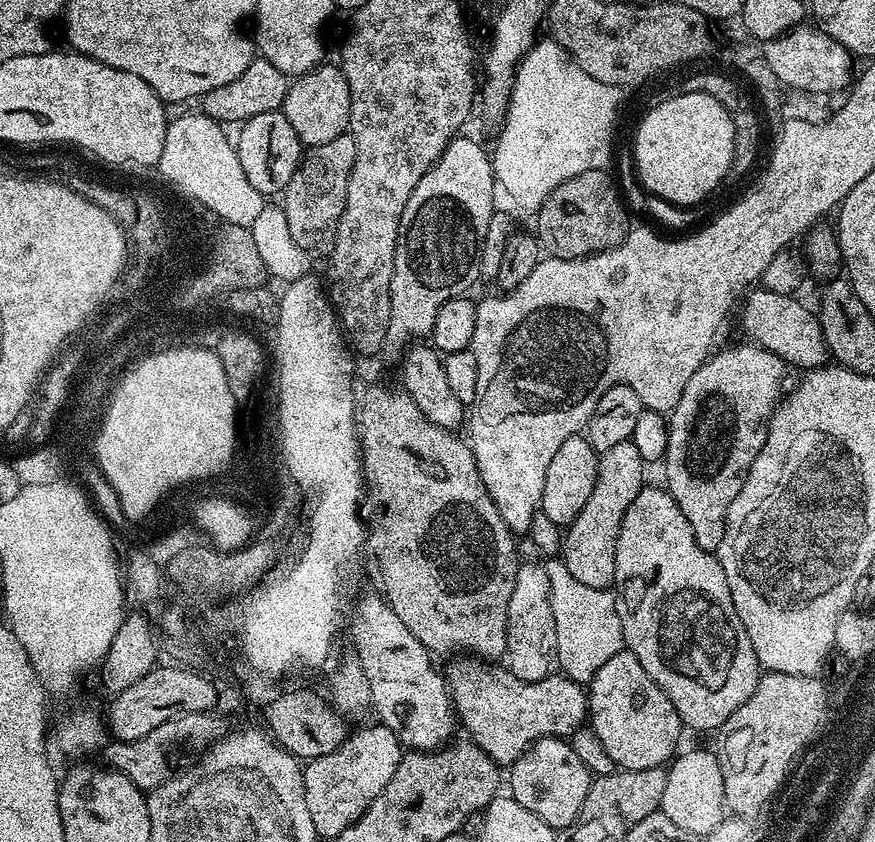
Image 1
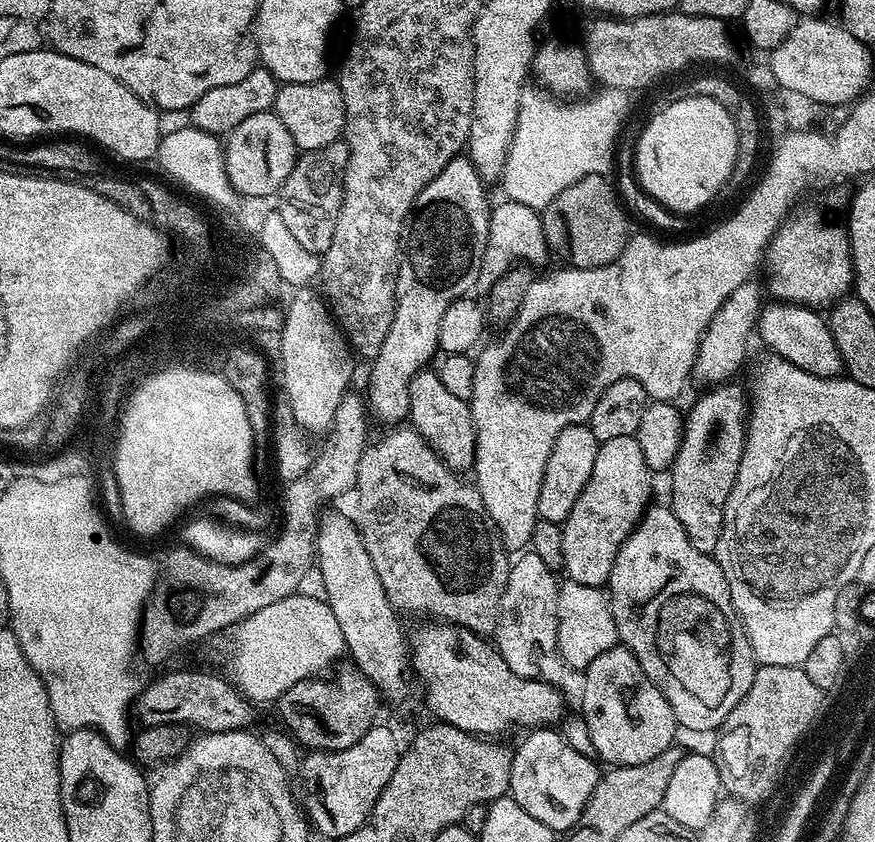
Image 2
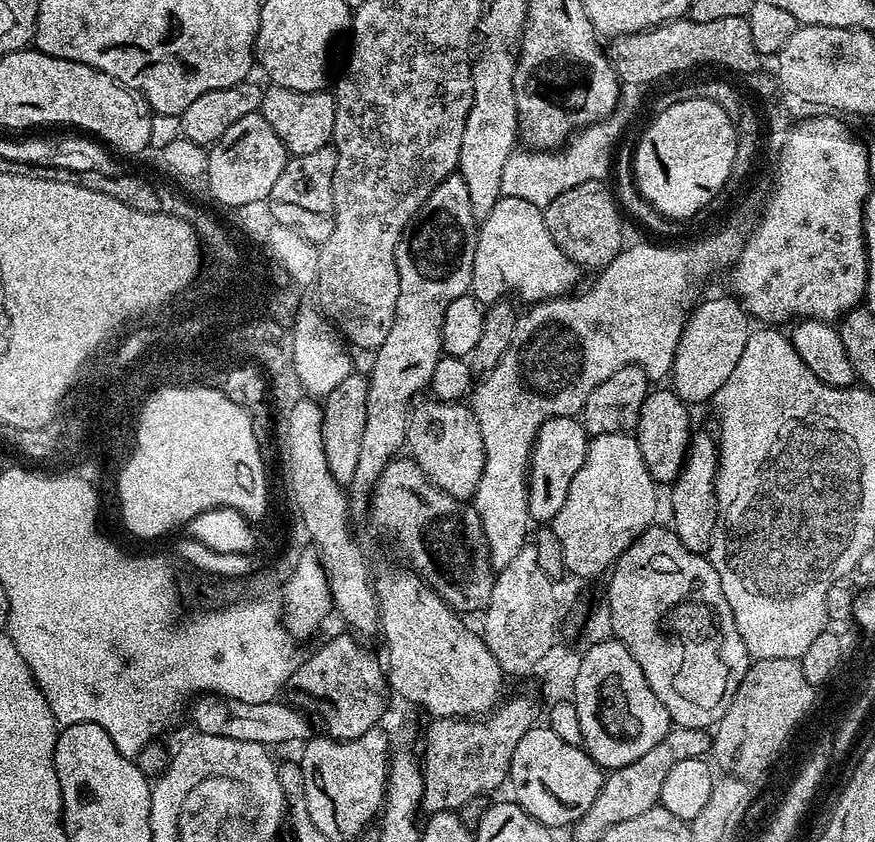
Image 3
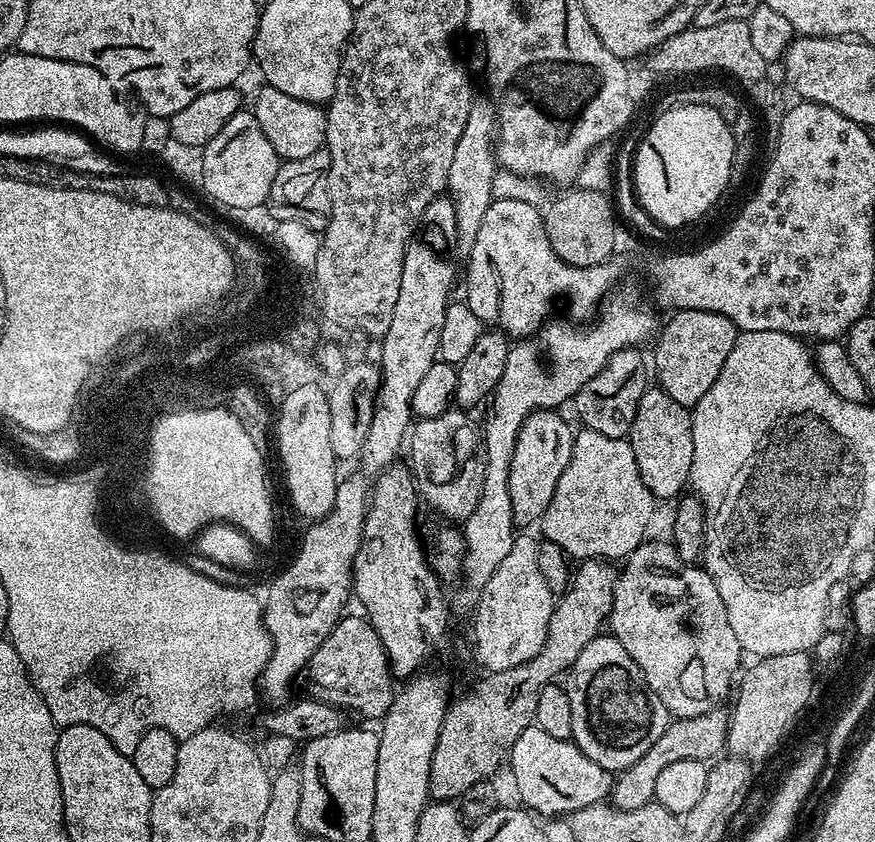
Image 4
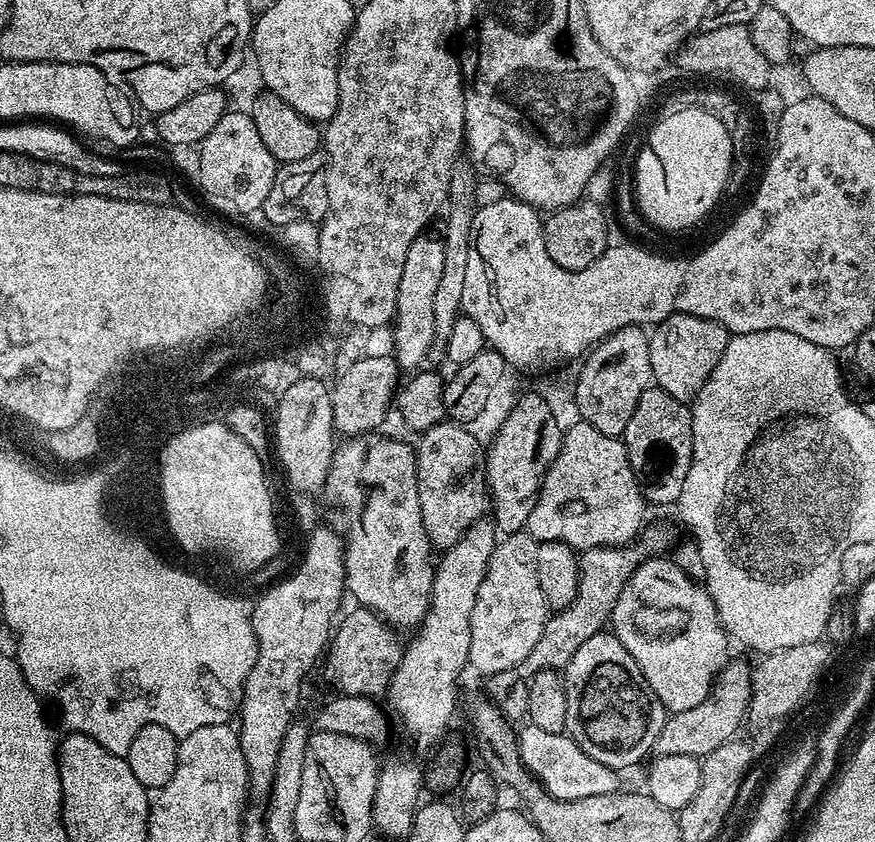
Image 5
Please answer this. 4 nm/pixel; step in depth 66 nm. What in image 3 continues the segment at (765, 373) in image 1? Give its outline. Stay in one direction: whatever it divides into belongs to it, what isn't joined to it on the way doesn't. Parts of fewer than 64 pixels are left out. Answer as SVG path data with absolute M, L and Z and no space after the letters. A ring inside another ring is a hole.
M693 435L688 446L688 457L684 459L684 468L680 477L671 485L672 521L670 527L675 532L678 542L686 550L706 554L712 545L712 535L716 529L716 465L718 452L714 440L708 436Z

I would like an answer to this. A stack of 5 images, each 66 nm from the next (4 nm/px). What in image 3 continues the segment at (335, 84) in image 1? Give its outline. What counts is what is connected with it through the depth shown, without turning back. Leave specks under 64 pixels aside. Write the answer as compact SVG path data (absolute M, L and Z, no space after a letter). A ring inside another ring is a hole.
M269 83L267 87L260 94L259 114L262 118L266 118L274 134L278 134L282 146L286 146L289 157L310 154L313 150L322 150L331 145L336 109L336 98L331 91L286 90L286 86L274 83Z

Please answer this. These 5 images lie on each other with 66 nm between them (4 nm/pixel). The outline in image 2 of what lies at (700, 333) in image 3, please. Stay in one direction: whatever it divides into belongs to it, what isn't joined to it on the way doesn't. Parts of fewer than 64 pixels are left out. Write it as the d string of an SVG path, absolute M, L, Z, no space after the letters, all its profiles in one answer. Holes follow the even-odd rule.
M738 286L738 290L734 290L734 294L730 294L726 302L722 302L718 314L710 318L696 351L691 375L695 379L700 379L704 386L712 386L733 377L730 375L744 364L744 355L748 352L748 339L757 331L760 310L756 304L756 292L752 292L752 288Z

